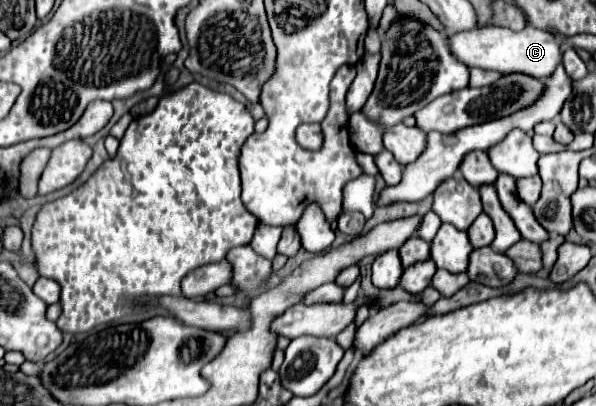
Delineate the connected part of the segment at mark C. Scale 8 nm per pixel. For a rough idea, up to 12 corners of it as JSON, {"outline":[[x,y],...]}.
{"outline":[[482,26],[450,36],[468,68],[548,78],[552,34]]}

